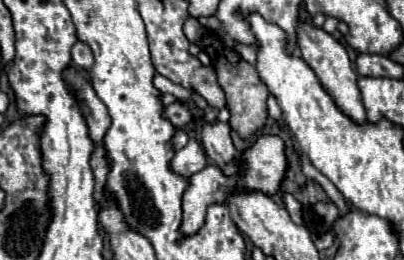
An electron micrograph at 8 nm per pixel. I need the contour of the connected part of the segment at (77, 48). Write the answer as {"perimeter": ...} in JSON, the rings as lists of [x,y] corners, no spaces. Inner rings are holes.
{"perimeter":[[[77,42],[71,50],[71,56],[73,56],[73,62],[75,66],[79,66],[81,70],[91,70],[93,66],[93,54],[87,46],[83,46],[83,42]]]}

